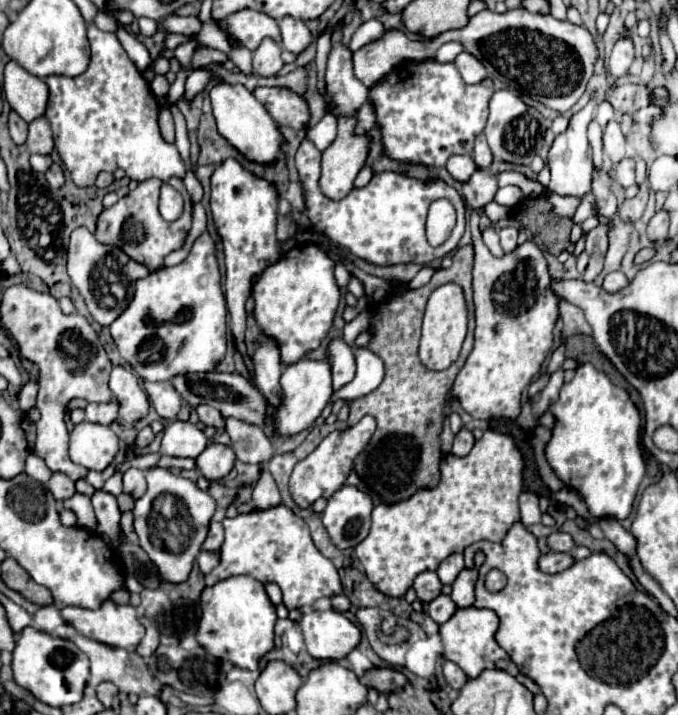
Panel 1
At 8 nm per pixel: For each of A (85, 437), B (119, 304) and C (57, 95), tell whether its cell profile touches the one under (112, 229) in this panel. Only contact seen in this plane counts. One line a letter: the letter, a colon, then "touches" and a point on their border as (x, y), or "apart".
A: apart
B: touches (122, 251)
C: touches (151, 177)

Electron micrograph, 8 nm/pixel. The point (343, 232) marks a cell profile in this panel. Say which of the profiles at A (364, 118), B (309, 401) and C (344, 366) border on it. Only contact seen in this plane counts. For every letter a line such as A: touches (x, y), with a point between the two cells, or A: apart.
A: apart
B: apart
C: apart

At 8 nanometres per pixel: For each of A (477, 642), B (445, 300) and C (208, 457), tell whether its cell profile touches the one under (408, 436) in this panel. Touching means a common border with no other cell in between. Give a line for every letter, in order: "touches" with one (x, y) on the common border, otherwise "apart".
A: apart
B: touches (422, 323)
C: apart

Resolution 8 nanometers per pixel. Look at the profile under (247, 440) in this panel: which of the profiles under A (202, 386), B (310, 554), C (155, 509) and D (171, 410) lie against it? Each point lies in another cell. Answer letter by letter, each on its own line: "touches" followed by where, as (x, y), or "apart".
A: touches (244, 421)
B: apart
C: apart
D: apart

